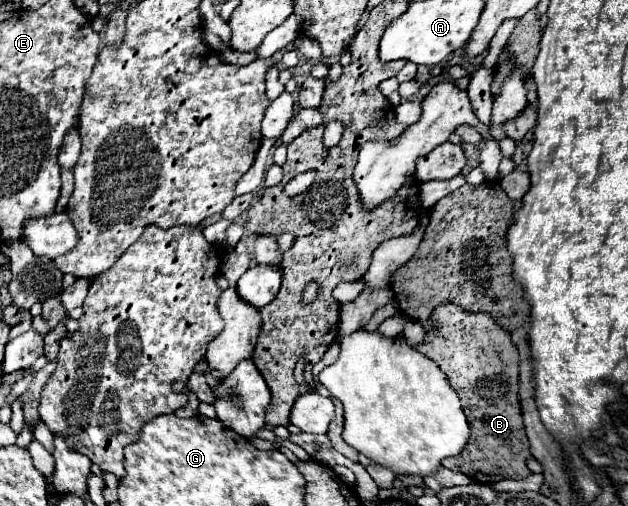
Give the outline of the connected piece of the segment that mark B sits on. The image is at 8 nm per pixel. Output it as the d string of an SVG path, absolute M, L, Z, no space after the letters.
M454 303L440 305L434 309L434 321L438 323L436 333L426 333L426 343L416 345L424 355L428 355L442 371L446 373L450 385L460 395L466 419L470 423L470 441L466 443L464 451L458 457L448 457L442 461L444 467L452 471L460 471L468 475L474 483L498 483L502 479L526 479L530 475L530 469L526 467L526 461L532 457L528 447L528 437L524 433L522 423L522 411L518 403L518 349L510 341L510 333L504 331L490 315L486 313L470 313Z

